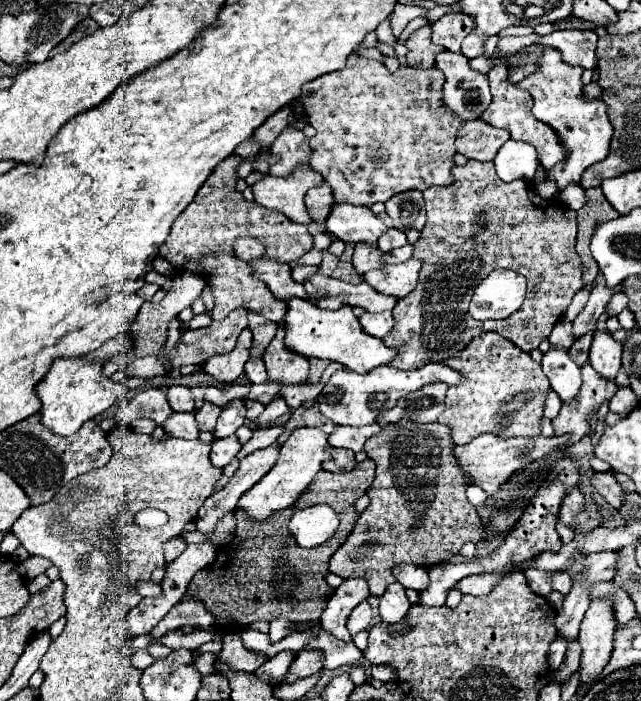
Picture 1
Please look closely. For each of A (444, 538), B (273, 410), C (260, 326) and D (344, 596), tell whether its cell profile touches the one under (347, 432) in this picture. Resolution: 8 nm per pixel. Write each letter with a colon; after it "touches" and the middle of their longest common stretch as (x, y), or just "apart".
A: touches (370, 437)
B: apart
C: apart
D: apart

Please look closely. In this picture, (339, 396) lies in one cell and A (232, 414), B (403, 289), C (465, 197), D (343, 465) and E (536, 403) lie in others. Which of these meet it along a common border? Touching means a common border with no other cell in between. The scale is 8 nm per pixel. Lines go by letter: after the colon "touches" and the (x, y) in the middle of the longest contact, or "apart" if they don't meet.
A: apart
B: apart
C: touches (414, 368)
D: apart
E: touches (456, 371)

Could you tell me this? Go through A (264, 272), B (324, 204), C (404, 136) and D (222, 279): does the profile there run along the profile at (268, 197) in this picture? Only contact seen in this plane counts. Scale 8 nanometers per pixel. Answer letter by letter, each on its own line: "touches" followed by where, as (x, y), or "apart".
A: apart
B: touches (305, 203)
C: touches (317, 171)
D: touches (281, 212)

